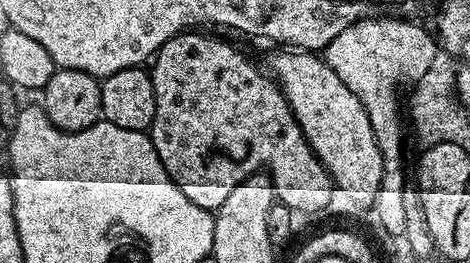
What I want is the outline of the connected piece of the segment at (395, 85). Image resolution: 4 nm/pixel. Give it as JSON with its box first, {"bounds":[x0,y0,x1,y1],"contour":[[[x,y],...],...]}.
{"bounds":[323,18,439,236],"contour":[[[364,18],[349,28],[343,28],[335,40],[325,47],[323,57],[325,62],[351,88],[351,92],[363,104],[367,112],[367,120],[371,124],[371,132],[375,136],[375,144],[379,148],[379,156],[383,156],[383,180],[377,189],[377,196],[371,203],[377,212],[377,222],[389,234],[397,236],[405,233],[405,217],[403,216],[403,192],[407,188],[405,182],[405,162],[401,157],[405,154],[405,142],[401,139],[401,106],[397,103],[397,93],[401,86],[416,84],[434,69],[434,62],[439,51],[439,42],[432,33],[429,34],[421,26],[413,22],[404,22],[401,18]]]}

